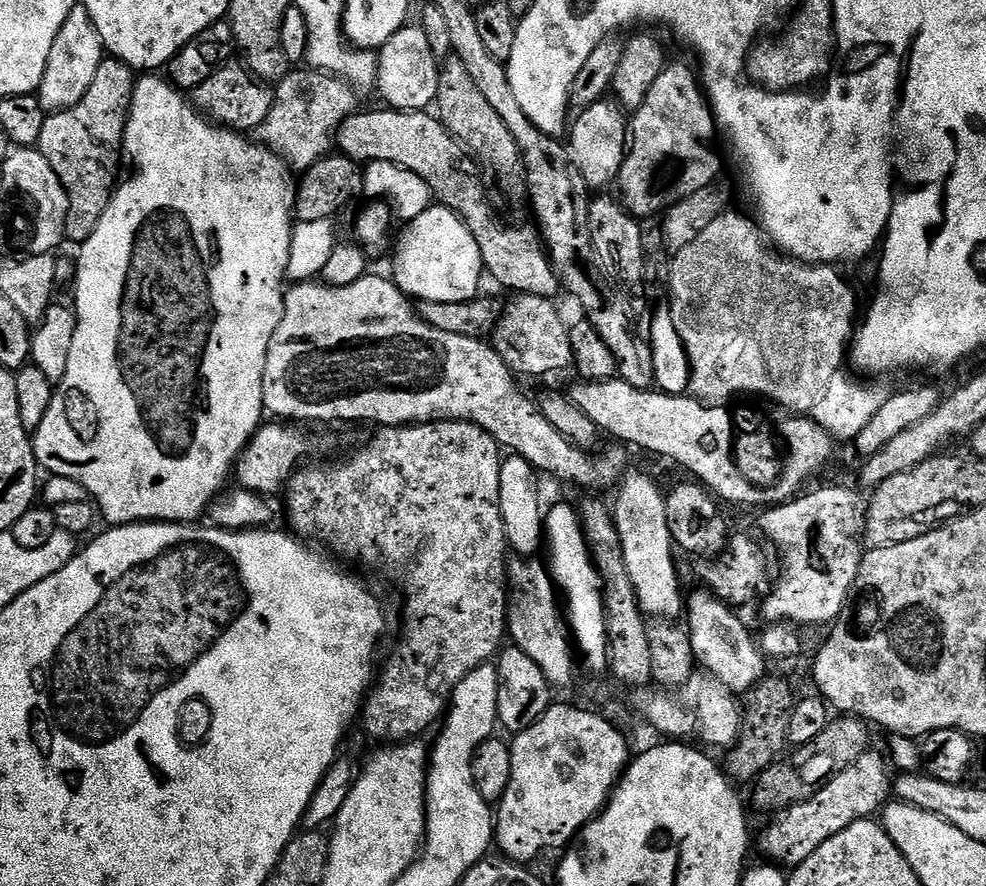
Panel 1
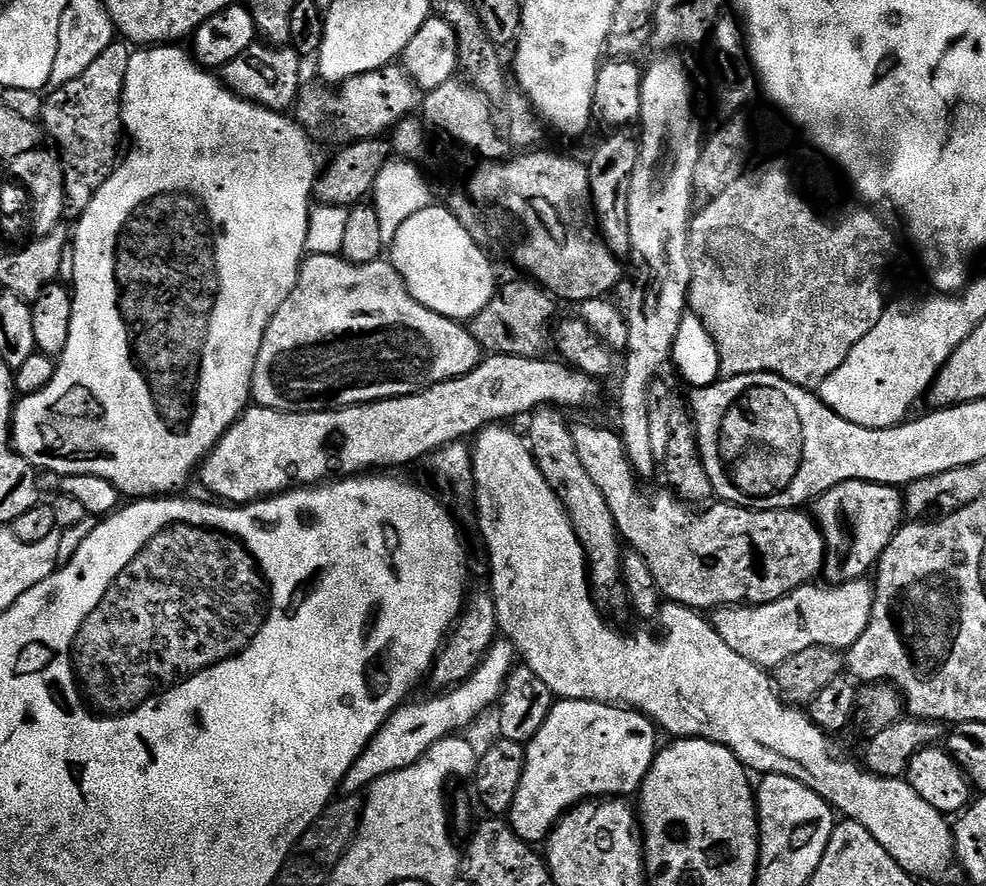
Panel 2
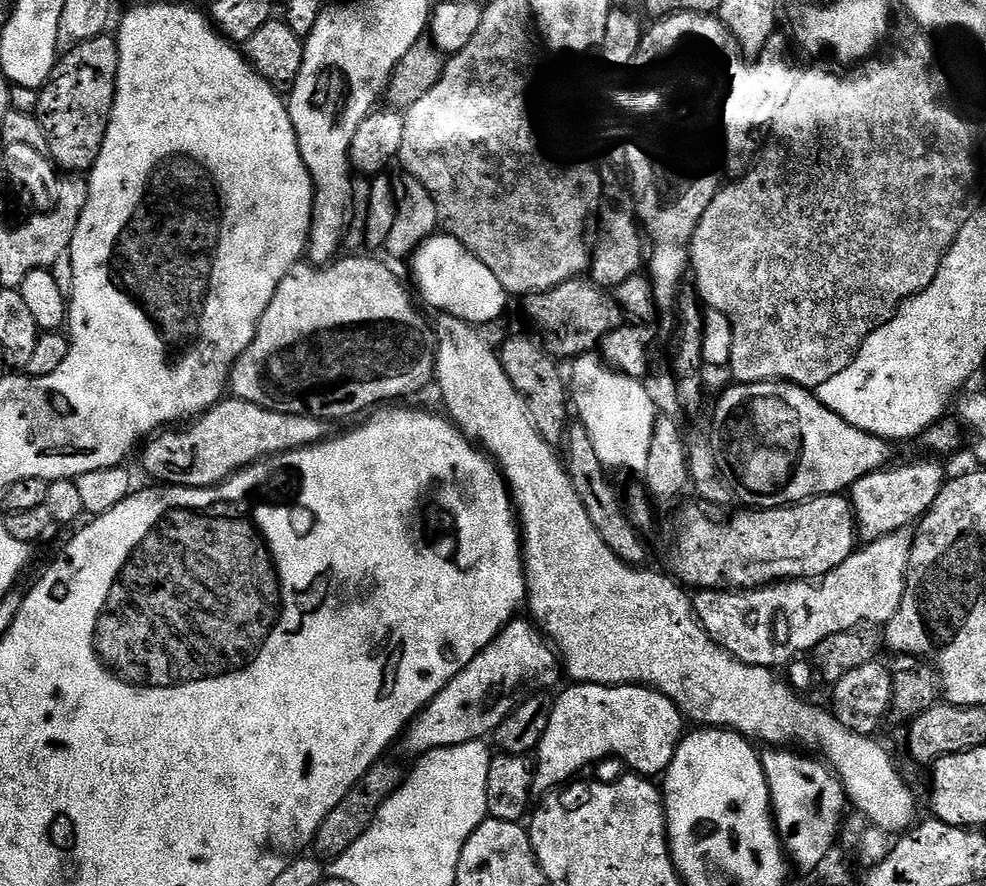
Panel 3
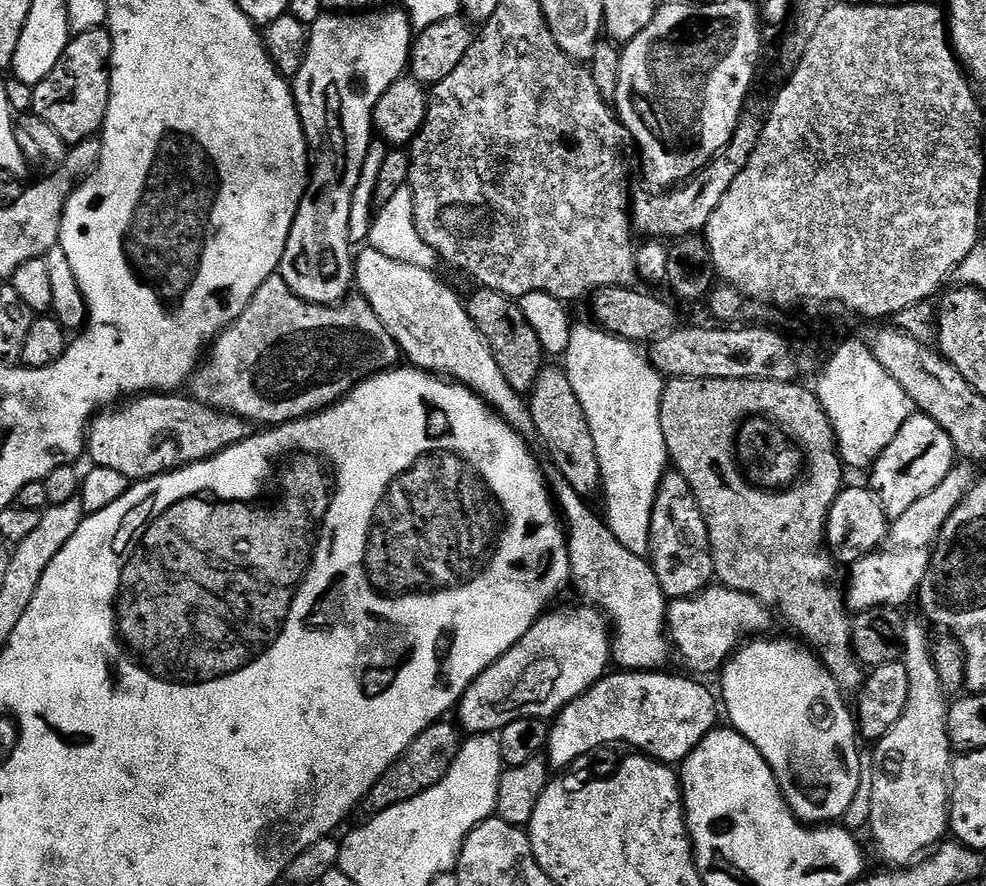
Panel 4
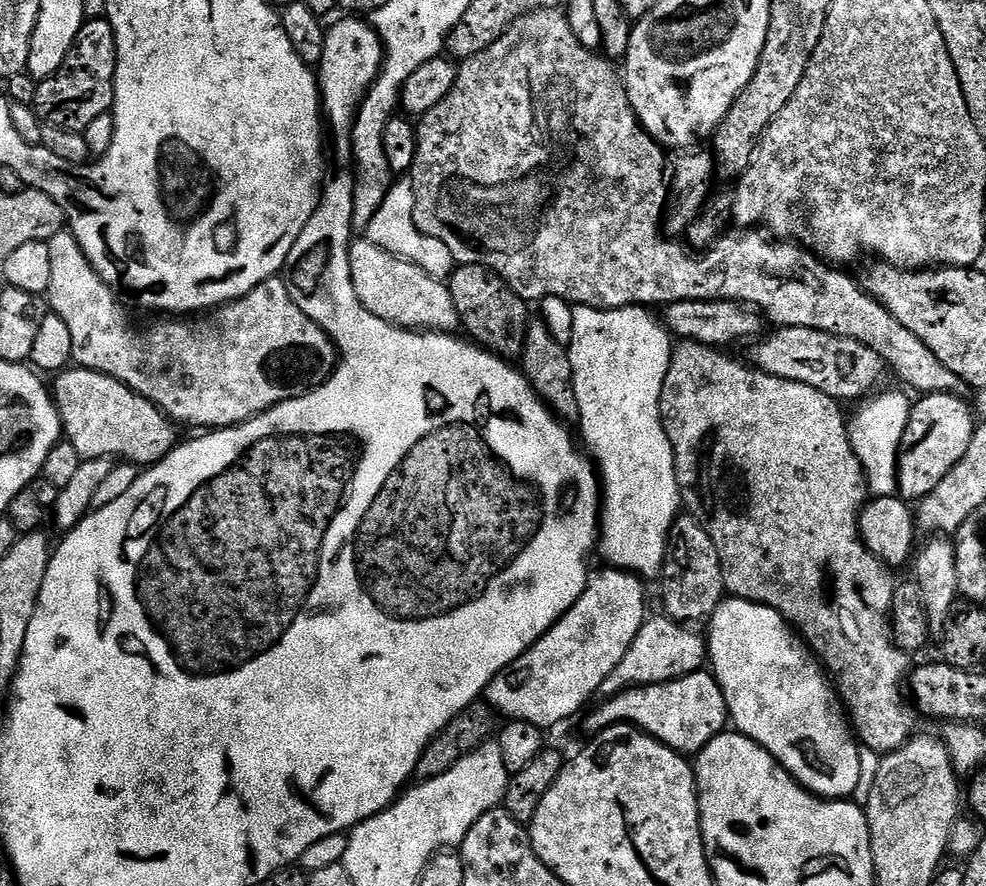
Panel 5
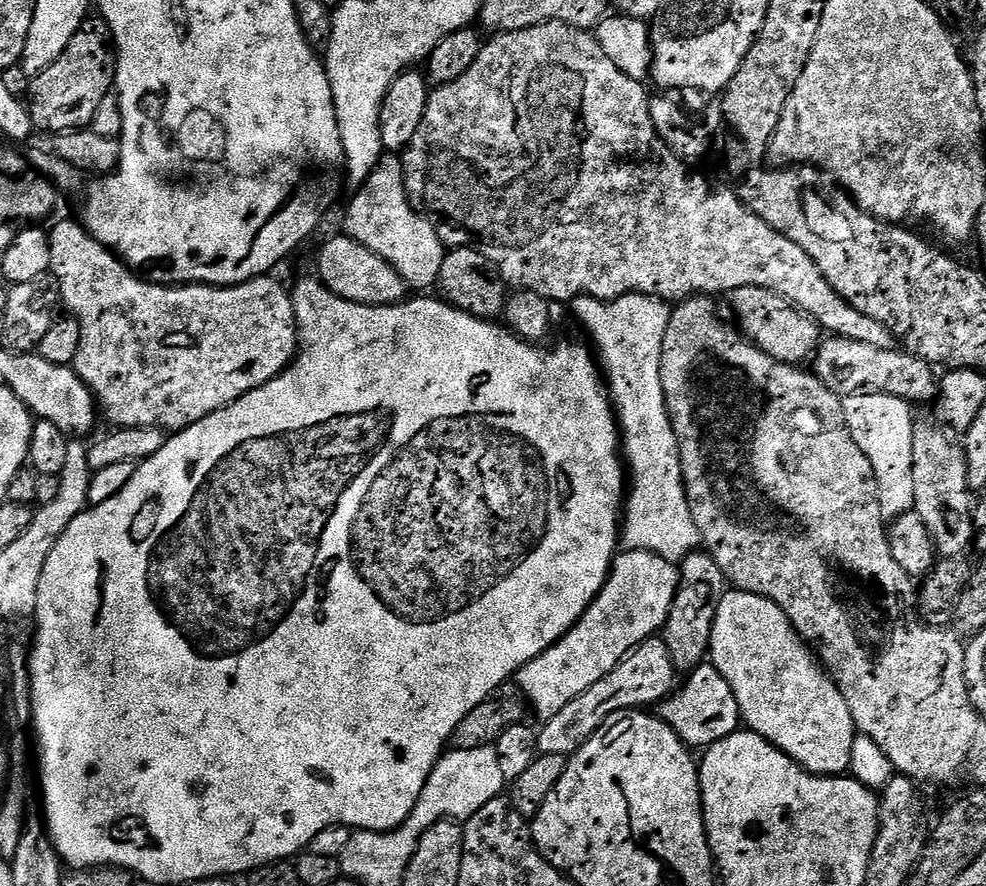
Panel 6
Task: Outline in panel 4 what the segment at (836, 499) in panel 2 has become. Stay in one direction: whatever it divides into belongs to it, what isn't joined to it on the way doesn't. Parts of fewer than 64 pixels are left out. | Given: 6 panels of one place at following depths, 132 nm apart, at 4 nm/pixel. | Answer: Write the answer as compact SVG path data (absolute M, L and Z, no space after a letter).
M914 414L898 430L894 442L886 446L878 459L871 465L872 481L870 487L876 497L882 502L884 513L889 518L906 514L918 498L930 494L946 474L957 463L958 453L951 442L950 434L934 420L925 414Z

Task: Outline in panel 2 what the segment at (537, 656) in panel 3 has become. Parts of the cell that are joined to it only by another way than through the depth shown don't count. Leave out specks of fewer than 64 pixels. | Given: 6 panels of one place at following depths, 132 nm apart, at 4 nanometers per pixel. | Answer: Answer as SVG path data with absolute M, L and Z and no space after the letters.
M500 638L493 643L479 666L472 671L467 680L455 685L451 690L441 691L433 700L424 700L421 704L405 703L396 709L387 722L370 738L364 752L352 766L344 778L342 792L345 796L363 793L372 787L372 783L386 774L394 774L398 770L406 770L406 766L414 766L434 742L444 740L447 736L463 733L488 707L499 701L504 692L504 684L512 669L517 667L516 648L510 641Z

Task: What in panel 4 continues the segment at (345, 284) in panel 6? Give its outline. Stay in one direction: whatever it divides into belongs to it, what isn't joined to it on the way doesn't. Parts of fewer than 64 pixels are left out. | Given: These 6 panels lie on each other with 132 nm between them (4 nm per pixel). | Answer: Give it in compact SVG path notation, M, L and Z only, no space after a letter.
M370 246L365 247L364 250L365 252L361 256L359 253L354 260L355 287L359 295L363 296L366 302L370 302L382 326L390 330L394 342L400 347L403 359L411 367L419 368L421 372L439 374L455 383L465 384L470 391L480 395L492 407L492 411L498 413L516 432L531 433L533 426L527 399L521 393L515 392L510 382L506 382L506 374L502 374L498 362L494 362L494 354L486 338L482 338L478 326L474 326L468 313L468 305L462 296L460 300L459 294L450 285L443 284L431 268L410 266L406 262L386 258L386 254L378 254L378 250Z

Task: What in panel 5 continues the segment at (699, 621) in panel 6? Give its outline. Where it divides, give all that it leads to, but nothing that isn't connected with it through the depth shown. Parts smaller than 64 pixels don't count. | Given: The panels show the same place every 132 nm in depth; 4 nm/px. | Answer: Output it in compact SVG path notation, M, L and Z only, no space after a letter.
M681 514L672 523L668 535L668 553L664 559L664 575L658 584L664 595L663 611L681 622L707 621L725 599L722 562L718 558L718 550L710 534L706 534L706 530L691 514Z

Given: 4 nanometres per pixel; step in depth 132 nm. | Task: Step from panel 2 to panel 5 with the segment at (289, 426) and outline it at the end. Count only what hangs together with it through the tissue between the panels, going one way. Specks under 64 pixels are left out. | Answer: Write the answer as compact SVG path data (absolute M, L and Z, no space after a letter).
M72 366L53 380L56 381L51 381L50 391L60 415L60 427L81 460L110 456L120 462L151 466L167 458L176 447L177 425L154 402L130 390L118 378Z

